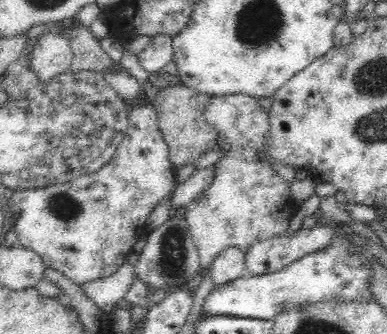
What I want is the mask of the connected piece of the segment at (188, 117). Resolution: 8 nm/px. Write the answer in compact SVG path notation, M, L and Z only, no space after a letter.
M169 86L155 93L152 104L157 112L158 129L168 145L169 161L173 170L188 164L194 165L198 158L213 152L217 144L216 131L204 121L203 110L206 102L208 102L208 95L200 94L188 86Z

